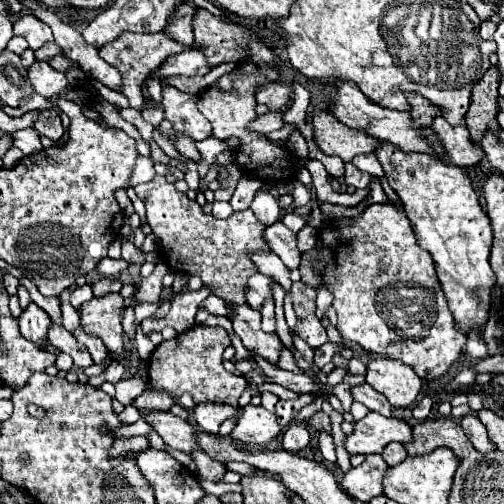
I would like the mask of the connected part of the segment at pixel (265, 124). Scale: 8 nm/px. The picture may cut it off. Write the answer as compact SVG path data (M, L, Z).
M267 112L263 116L257 116L253 122L249 122L247 130L257 132L257 134L269 134L273 130L279 130L283 126L281 116L283 116L281 112Z

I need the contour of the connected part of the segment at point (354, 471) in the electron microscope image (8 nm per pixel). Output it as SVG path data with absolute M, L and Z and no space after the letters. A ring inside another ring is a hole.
M381 454L367 456L365 462L357 468L351 468L343 476L343 490L355 496L361 502L369 502L375 496L381 496L381 478L385 476L387 462L381 458Z

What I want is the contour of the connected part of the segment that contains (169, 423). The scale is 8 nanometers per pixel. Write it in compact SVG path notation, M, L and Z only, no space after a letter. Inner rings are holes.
M147 412L143 418L167 446L183 452L197 448L197 442L193 442L193 426L179 416L173 416L171 412Z

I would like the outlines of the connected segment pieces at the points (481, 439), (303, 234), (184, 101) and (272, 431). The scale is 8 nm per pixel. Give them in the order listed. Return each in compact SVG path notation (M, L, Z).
M473 414L463 416L461 428L463 428L465 436L469 438L469 442L475 446L475 450L479 450L481 454L495 450L495 446L489 442L489 436L485 436L485 426L481 426L481 422L477 422L477 416L473 416Z
M305 226L305 228L297 234L297 238L299 238L299 250L301 250L301 252L307 252L309 248L315 248L317 236L319 236L319 232L317 232L315 228Z
M163 86L165 118L173 124L173 130L187 134L193 140L203 140L211 136L211 126L197 110L197 98L199 96L179 92L173 86Z
M247 406L231 438L241 444L267 444L281 430L283 428L279 426L277 416L273 412L267 412L265 408L257 406Z

